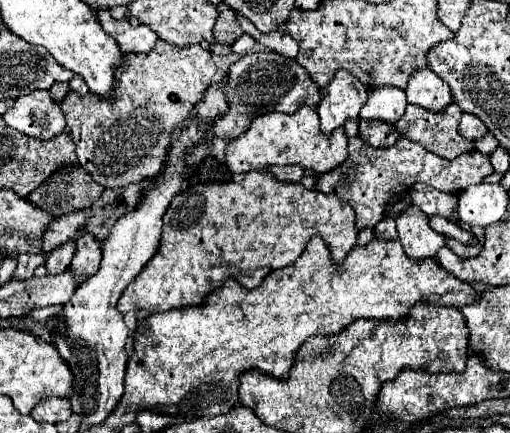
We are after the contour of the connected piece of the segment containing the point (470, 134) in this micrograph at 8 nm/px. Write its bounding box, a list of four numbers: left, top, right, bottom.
[460,114,488,140]

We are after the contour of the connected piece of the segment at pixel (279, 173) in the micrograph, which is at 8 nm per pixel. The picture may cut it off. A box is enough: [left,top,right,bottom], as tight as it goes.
[270,166,304,182]

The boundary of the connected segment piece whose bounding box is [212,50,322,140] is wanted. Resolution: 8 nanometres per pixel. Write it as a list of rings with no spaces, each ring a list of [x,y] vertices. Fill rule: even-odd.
[[[272,50],[254,52],[242,56],[238,62],[230,64],[226,72],[226,100],[230,100],[230,108],[226,110],[226,116],[218,116],[212,130],[214,136],[232,140],[238,138],[242,132],[246,132],[246,126],[254,120],[254,116],[260,116],[266,108],[266,112],[284,112],[294,114],[300,106],[318,106],[320,100],[320,88],[310,80],[306,68],[302,68],[294,58],[276,54]]]

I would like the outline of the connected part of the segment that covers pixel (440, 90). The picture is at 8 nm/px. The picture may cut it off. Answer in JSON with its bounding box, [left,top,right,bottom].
[404,68,452,112]

